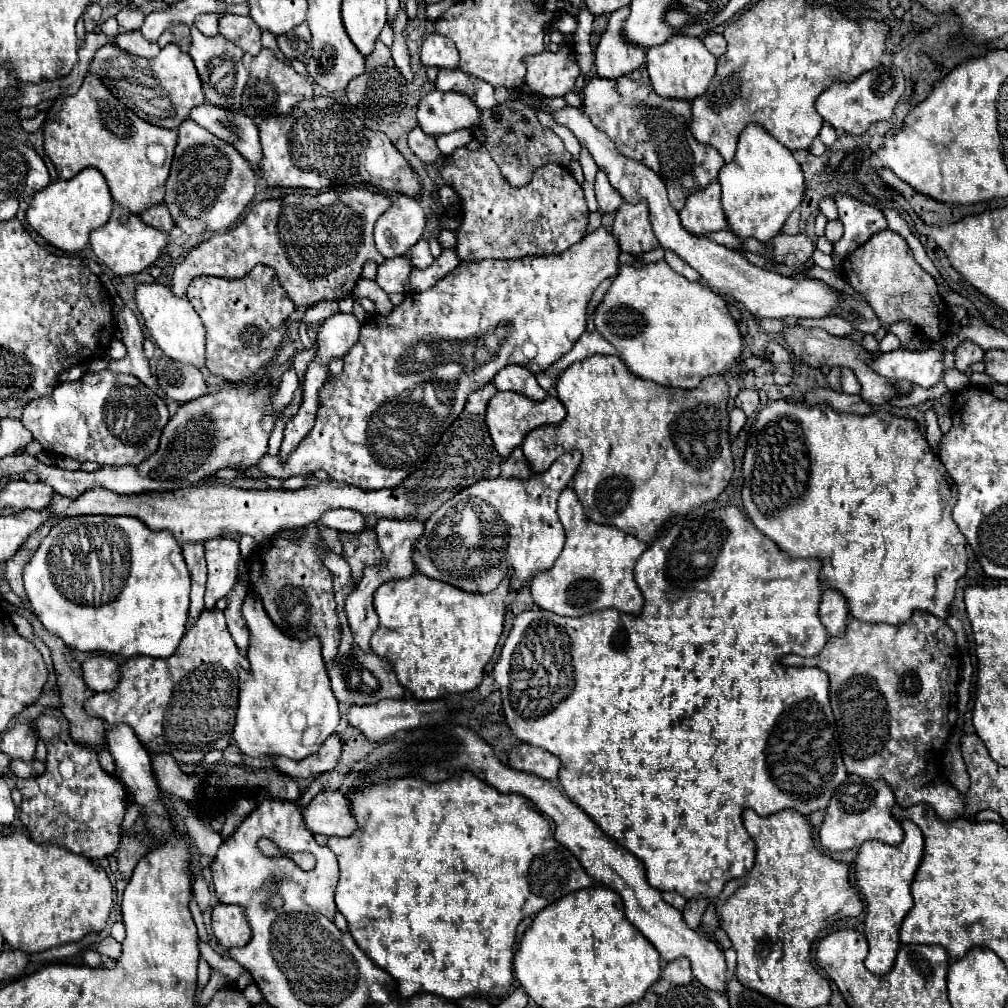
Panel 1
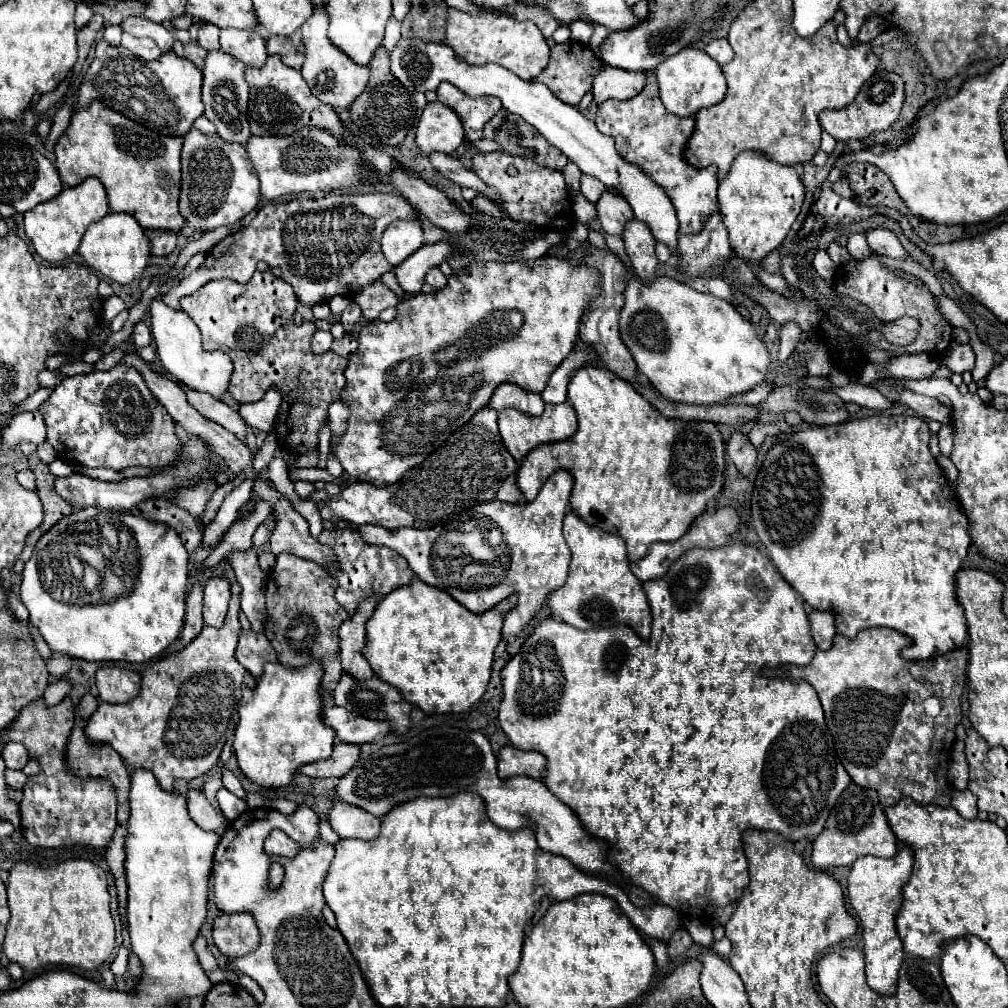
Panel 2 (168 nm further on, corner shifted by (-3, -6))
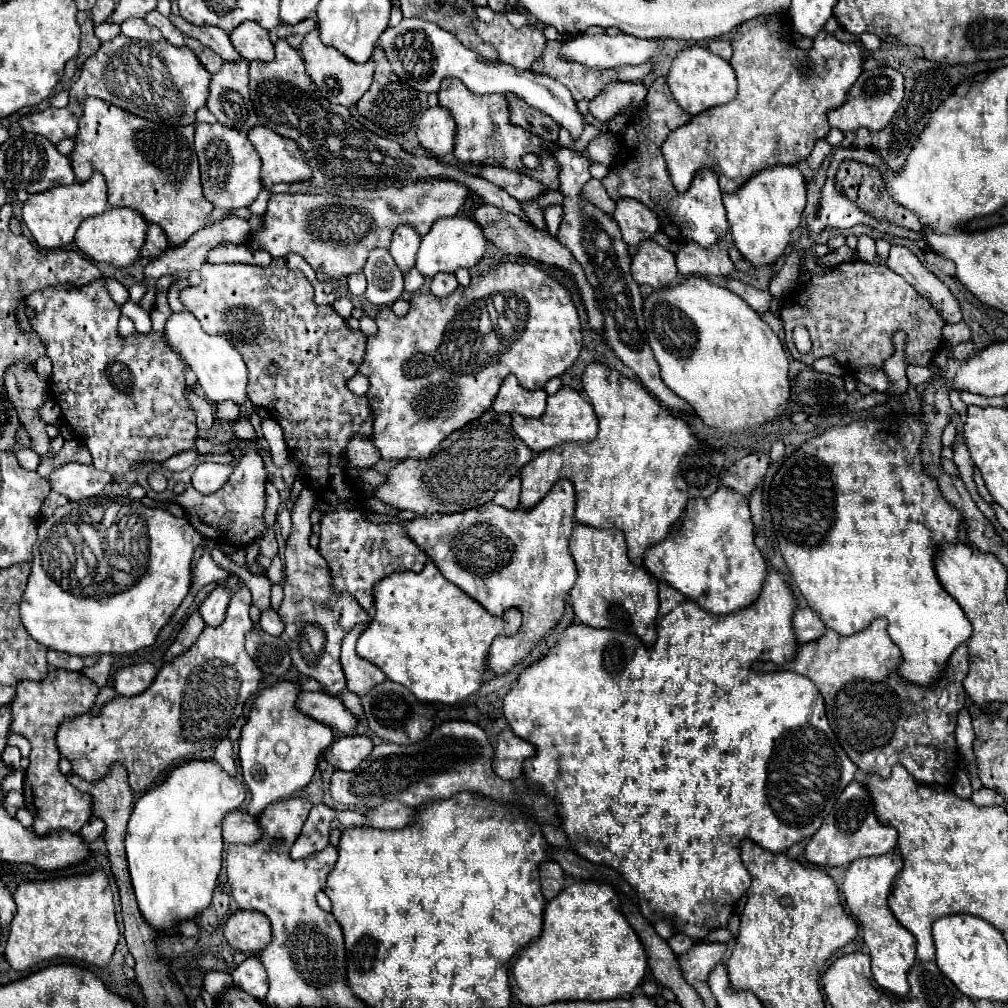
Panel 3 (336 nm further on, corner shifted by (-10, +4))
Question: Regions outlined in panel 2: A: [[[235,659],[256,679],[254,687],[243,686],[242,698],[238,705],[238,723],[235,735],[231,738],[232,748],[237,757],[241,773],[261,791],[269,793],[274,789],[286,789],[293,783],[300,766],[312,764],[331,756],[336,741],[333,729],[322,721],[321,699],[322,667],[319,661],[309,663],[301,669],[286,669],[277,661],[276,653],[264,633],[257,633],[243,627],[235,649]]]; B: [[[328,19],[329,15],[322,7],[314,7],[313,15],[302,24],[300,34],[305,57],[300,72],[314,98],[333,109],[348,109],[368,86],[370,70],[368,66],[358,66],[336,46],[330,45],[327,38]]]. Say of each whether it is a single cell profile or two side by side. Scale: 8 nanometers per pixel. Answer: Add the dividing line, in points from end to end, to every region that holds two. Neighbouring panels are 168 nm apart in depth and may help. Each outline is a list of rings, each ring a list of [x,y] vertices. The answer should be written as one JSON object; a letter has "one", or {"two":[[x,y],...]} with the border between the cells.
{"A":{"two":[[276,661],[268,662],[263,667],[263,672],[257,681]]},"B":"one"}

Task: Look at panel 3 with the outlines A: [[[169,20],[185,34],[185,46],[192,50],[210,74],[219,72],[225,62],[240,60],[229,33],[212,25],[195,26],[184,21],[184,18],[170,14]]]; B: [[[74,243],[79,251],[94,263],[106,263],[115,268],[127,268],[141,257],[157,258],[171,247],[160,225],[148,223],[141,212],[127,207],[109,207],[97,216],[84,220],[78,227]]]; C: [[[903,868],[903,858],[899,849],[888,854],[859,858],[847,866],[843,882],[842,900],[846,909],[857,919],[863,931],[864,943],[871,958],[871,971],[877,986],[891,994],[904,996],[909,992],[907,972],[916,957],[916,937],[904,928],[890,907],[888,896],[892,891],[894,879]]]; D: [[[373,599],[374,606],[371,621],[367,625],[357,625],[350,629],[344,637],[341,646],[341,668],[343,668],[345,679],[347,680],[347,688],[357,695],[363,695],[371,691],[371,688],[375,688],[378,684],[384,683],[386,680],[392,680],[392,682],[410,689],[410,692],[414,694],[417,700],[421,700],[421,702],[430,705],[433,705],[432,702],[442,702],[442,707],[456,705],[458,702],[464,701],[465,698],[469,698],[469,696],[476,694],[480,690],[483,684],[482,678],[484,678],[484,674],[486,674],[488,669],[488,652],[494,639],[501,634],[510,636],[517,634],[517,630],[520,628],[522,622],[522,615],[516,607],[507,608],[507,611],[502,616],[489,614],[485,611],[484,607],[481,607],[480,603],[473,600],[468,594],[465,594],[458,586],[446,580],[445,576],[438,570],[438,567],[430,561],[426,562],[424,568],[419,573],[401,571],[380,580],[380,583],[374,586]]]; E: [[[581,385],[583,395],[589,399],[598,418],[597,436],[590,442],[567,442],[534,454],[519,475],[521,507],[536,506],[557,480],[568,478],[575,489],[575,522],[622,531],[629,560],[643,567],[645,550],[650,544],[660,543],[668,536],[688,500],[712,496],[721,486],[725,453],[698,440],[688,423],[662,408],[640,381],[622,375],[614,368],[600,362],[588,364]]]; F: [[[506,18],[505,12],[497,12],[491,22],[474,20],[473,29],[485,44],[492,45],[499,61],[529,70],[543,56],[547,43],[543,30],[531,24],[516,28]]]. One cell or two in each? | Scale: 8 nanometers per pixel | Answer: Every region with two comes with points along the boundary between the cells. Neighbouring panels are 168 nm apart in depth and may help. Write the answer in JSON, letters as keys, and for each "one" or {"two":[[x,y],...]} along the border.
{"A":{"two":[[185,36],[195,37],[205,46],[209,47],[222,61]]},"B":{"two":[[149,223],[145,240],[139,252],[141,256]]},"C":"one","D":{"two":[[367,625],[357,638],[354,649],[359,655],[371,661],[387,679]]},"E":"one","F":"one"}

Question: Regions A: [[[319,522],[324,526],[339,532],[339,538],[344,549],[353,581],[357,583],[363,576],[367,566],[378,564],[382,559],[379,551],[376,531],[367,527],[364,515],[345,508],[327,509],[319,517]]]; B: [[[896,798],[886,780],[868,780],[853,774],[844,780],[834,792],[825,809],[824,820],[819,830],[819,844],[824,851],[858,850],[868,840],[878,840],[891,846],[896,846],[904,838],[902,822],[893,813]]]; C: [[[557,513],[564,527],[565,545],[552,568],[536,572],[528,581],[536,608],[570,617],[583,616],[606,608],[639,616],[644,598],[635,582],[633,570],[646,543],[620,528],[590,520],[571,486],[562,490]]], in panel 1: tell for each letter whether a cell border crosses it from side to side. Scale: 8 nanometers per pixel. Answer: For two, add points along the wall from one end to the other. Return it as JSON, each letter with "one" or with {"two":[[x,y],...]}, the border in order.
{"A":{"two":[[366,527],[363,527],[358,532],[339,532]]},"B":"one","C":"one"}

